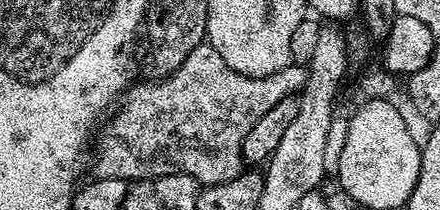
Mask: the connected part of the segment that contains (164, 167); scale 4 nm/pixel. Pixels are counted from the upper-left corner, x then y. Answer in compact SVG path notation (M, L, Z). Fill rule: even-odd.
M208 42L200 43L191 49L191 57L187 57L187 61L183 61L172 75L153 81L150 87L132 88L128 98L116 108L117 116L109 124L106 122L96 136L92 174L99 179L126 181L157 179L161 175L189 175L201 185L231 181L242 173L241 150L251 127L259 117L263 117L263 113L275 109L283 97L296 96L305 86L306 76L306 68L298 65L284 67L279 69L279 73L271 73L267 77L235 73L235 69L231 69L231 65L227 65L227 61L223 61Z

